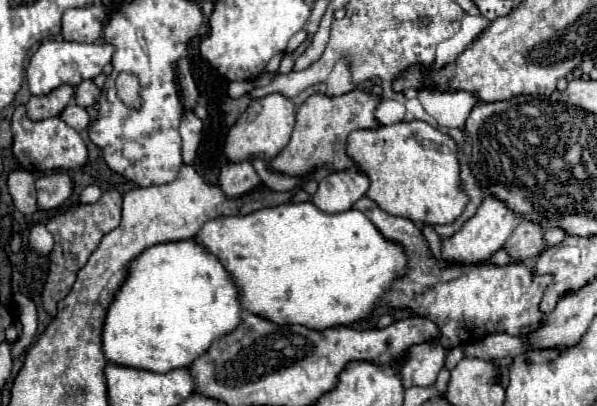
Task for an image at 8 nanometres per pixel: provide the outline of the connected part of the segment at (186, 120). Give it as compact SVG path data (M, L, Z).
M185 112L179 132L183 138L183 162L191 164L201 140L201 130L203 130L203 122L193 114L193 112Z

